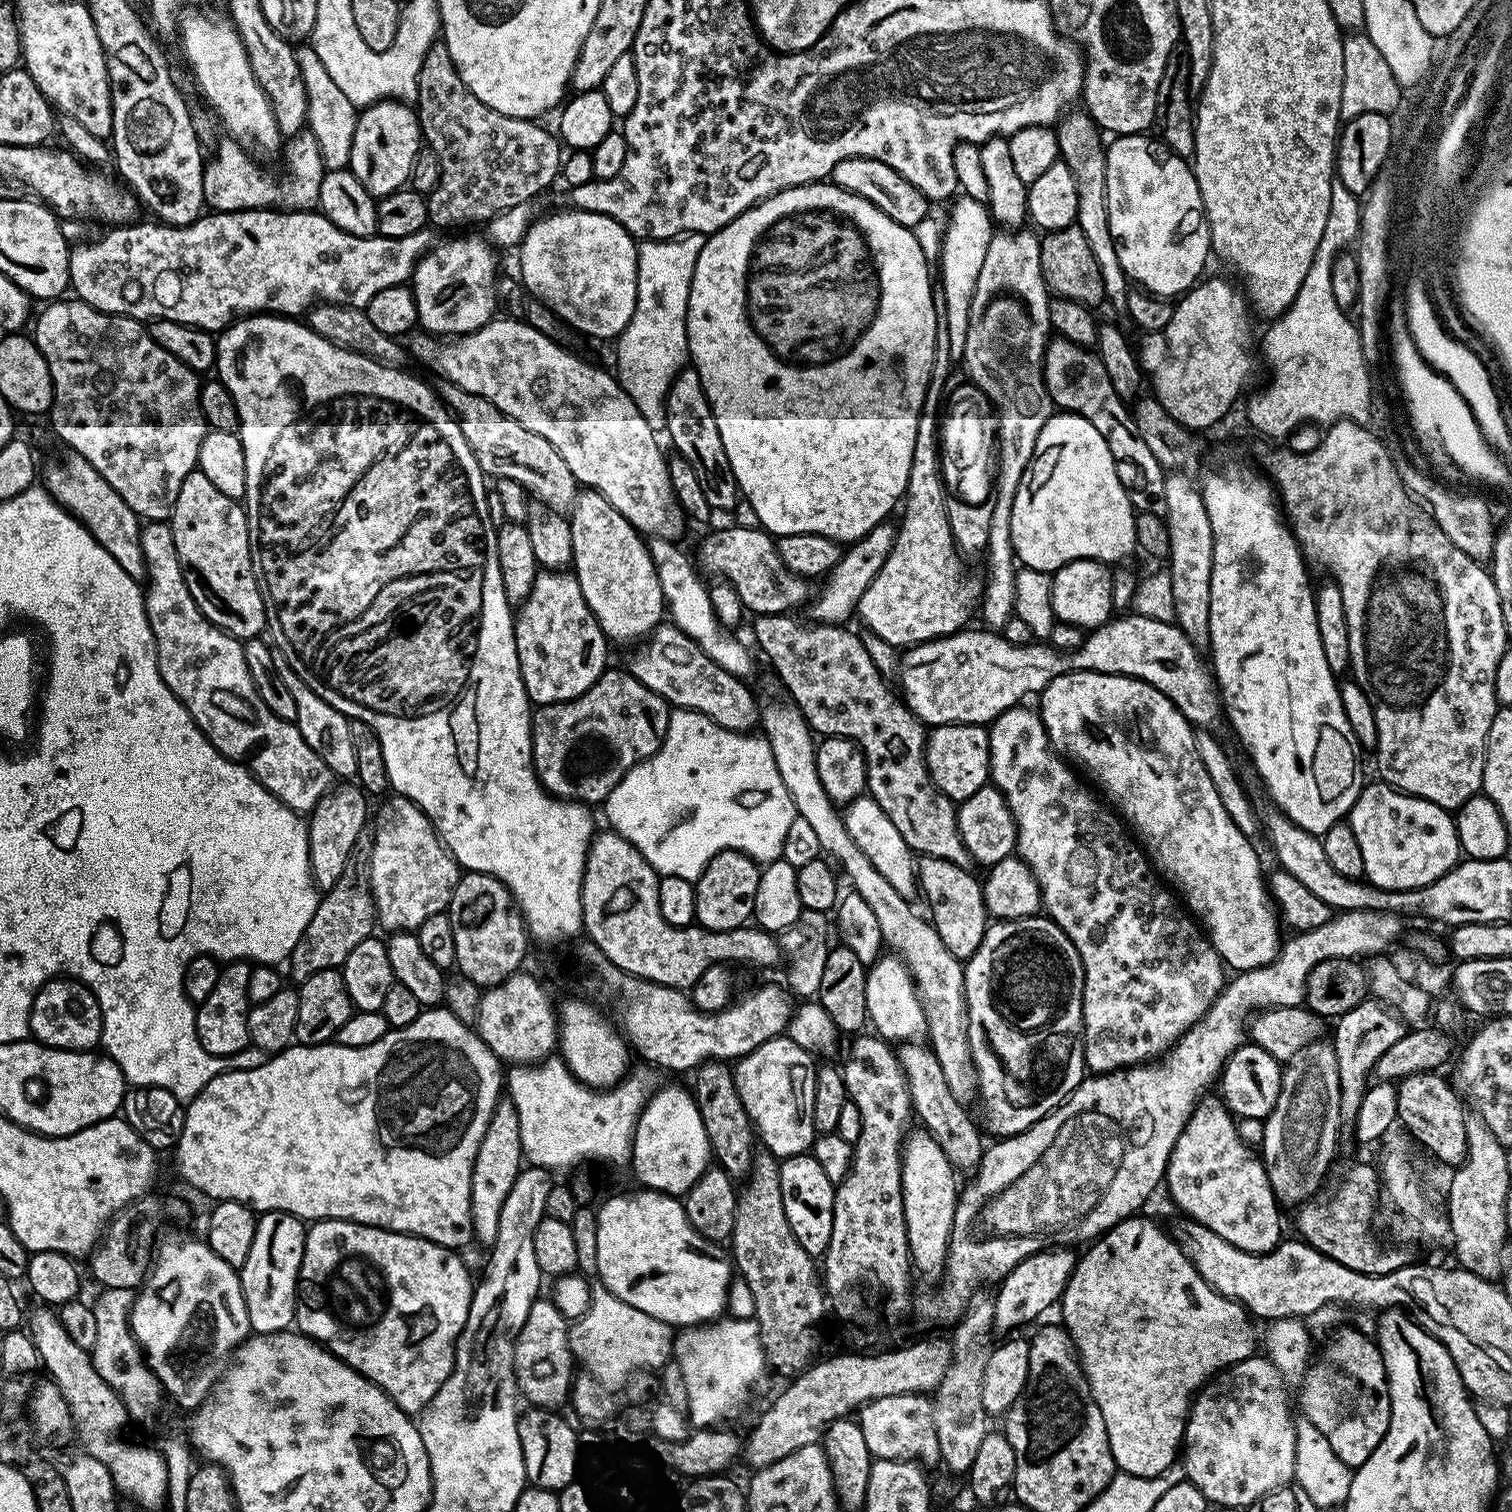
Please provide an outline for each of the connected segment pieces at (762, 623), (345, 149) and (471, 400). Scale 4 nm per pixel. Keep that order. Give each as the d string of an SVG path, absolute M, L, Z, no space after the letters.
M781 614L778 616L762 616L757 615L756 620L752 624L752 632L756 635L756 644L764 651L766 659L772 663L772 668L776 671L778 679L784 683L784 688L789 692L791 703L800 709L800 713L804 715L804 720L808 723L809 728L813 733L819 734L821 737L843 736L853 740L856 745L862 750L864 755L864 765L866 766L866 778L868 786L866 789L867 795L874 798L874 802L878 802L878 806L882 806L882 810L886 810L890 822L894 822L894 827L898 829L898 834L902 834L902 838L906 838L909 848L913 853L920 856L933 856L934 858L942 858L946 862L954 862L958 866L971 869L974 861L972 855L966 850L966 846L962 842L962 834L958 834L958 818L956 817L957 805L950 798L946 798L946 794L942 794L942 790L938 790L938 786L934 786L934 782L928 777L928 767L924 761L924 741L926 739L926 726L921 722L916 715L908 709L908 705L904 703L899 695L896 696L888 689L889 681L878 670L878 666L874 666L874 658L870 658L870 654L866 654L866 646L863 639L859 635L848 629L848 626L838 624L818 624L815 622L807 622L803 624L800 620L795 620L795 615Z
M302 44L296 48L295 57L298 61L300 77L305 83L307 96L307 114L310 131L314 133L315 140L319 144L320 153L323 156L325 169L345 168L349 162L350 146L353 145L354 130L359 116L355 104L342 93L327 73L321 59L310 44Z
M441 379L438 384L438 395L444 401L445 408L455 416L474 458L480 469L489 477L518 482L539 503L550 510L561 514L572 511L578 495L578 485L574 474L570 474L570 466L562 462L562 454L542 438L542 434L534 434L534 430L526 430L514 418L502 414L498 406L494 406L486 398L478 394L470 394L470 390L462 390L462 386L451 384Z

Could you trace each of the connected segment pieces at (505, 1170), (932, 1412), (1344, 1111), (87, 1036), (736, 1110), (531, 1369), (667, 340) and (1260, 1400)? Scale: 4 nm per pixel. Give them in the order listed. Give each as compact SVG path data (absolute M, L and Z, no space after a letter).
M507 1098L496 1101L496 1109L486 1126L486 1134L480 1143L478 1154L474 1158L472 1167L472 1181L470 1182L470 1214L472 1215L472 1234L475 1243L491 1246L498 1235L498 1216L505 1205L506 1196L510 1193L515 1179L522 1175L522 1134L518 1130L518 1110L514 1110L514 1102Z
M911 1394L869 1400L859 1409L858 1423L875 1459L915 1460L924 1466L941 1463L936 1405L931 1395Z
M1366 998L1361 1004L1355 1004L1346 1014L1335 1021L1336 1033L1330 1037L1332 1049L1336 1051L1338 1062L1338 1082L1340 1083L1340 1119L1344 1122L1355 1121L1358 1106L1362 1106L1364 1093L1370 1087L1370 1077L1378 1058L1398 1042L1406 1031L1405 1021L1390 1008L1375 999Z
M48 980L38 990L32 1003L28 1031L48 1048L64 1048L68 1052L86 1052L100 1044L102 1010L89 988L79 980Z
M707 1060L694 1069L690 1091L696 1099L698 1114L702 1114L702 1126L706 1126L706 1138L712 1147L715 1163L723 1168L733 1181L740 1182L752 1168L752 1158L758 1151L758 1137L752 1120L738 1098L733 1069L722 1060Z
M538 1298L530 1308L526 1324L516 1340L516 1379L520 1382L520 1391L532 1399L533 1405L555 1409L567 1405L573 1388L574 1353L572 1342L568 1339L569 1321L548 1298Z
M685 234L674 240L642 240L636 249L636 305L634 314L615 341L616 368L620 384L626 394L638 406L642 418L654 430L664 430L668 426L665 400L674 378L680 369L689 363L688 354L688 299L694 278L694 266L698 254L702 254L705 237L700 234Z
M1253 1354L1224 1369L1200 1389L1184 1425L1182 1463L1184 1475L1208 1499L1209 1505L1247 1509L1248 1505L1295 1477L1296 1422L1288 1401L1289 1385L1284 1375L1263 1354Z

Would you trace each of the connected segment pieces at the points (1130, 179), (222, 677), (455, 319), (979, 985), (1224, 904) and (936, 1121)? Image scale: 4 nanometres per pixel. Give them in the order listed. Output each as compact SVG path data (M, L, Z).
M1144 134L1117 136L1111 141L1113 144L1107 145L1104 157L1110 234L1116 240L1118 262L1122 262L1122 270L1133 285L1153 296L1176 298L1205 275L1204 267L1212 252L1212 231L1208 228L1208 216L1204 213L1193 165L1185 157L1171 152L1159 139L1148 138Z
M148 522L141 527L140 533L148 567L144 609L156 643L156 665L166 686L170 686L170 690L186 706L202 734L206 734L208 741L225 758L244 765L258 783L266 786L270 794L274 794L295 812L311 813L313 806L333 787L332 771L328 769L326 762L322 762L322 758L318 758L318 754L314 754L314 750L310 750L295 722L278 718L278 714L271 712L266 702L262 702L254 686L254 678L250 678L250 670L246 666L243 643L229 632L223 632L218 625L211 624L194 602L186 586L178 550L174 546L171 523Z
M460 236L457 240L439 244L429 248L412 271L419 327L425 333L435 334L440 338L455 338L468 332L476 332L493 319L495 312L492 311L497 311L498 308L497 253L487 239L479 240L476 236Z
M1037 914L1021 920L998 920L989 923L984 932L978 950L964 964L964 1006L968 1017L970 1032L970 1051L974 1069L974 1084L978 1089L978 1100L984 1103L984 1120L993 1132L993 1137L1003 1138L1017 1136L1034 1122L1038 1122L1047 1112L1053 1112L1064 1102L1069 1094L1085 1079L1084 1067L1084 1019L1082 1018L1082 1002L1084 1001L1084 967L1082 958L1070 942L1070 938L1047 915Z
M1068 672L1065 676L1057 678L1055 684L1048 684L1044 687L1043 692L1039 693L1039 700L1038 711L1044 723L1048 740L1053 748L1069 761L1077 760L1082 767L1089 768L1092 771L1093 778L1100 783L1101 789L1099 788L1099 791L1119 809L1123 819L1133 829L1136 827L1144 835L1145 841L1143 840L1143 843L1146 845L1146 852L1150 857L1151 863L1159 869L1163 879L1170 882L1173 889L1179 892L1180 888L1181 893L1179 892L1179 895L1186 901L1187 911L1202 925L1203 931L1208 939L1212 941L1214 950L1219 954L1220 959L1224 961L1225 965L1229 969L1236 968L1232 970L1241 973L1269 964L1278 955L1282 947L1282 935L1280 936L1282 924L1278 919L1275 907L1270 903L1266 887L1266 872L1260 869L1260 856L1256 853L1255 846L1252 845L1253 841L1249 837L1244 836L1242 830L1238 830L1238 826L1234 826L1230 814L1226 814L1226 806L1222 806L1222 798L1218 798L1218 790L1214 790L1214 782L1210 782L1210 774L1206 774L1206 766L1202 766L1202 758L1198 758L1196 732L1193 725L1189 724L1188 719L1173 706L1170 698L1163 696L1154 686L1150 686L1141 680L1136 680L1132 676L1111 676L1101 672Z
M904 1042L895 1049L895 1054L908 1083L915 1119L920 1120L919 1123L927 1129L934 1142L938 1142L942 1154L946 1154L953 1168L965 1174L975 1172L984 1156L986 1144L985 1141L980 1141L980 1132L971 1116L964 1110L965 1105L954 1098L952 1089L946 1082L946 1074L942 1074L942 1066L936 1053L927 1043Z

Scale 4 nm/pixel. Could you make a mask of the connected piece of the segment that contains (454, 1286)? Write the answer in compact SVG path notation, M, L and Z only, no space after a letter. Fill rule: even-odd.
M352 1220L315 1221L307 1229L304 1237L304 1253L300 1267L300 1278L303 1283L299 1285L296 1297L295 1327L303 1335L309 1336L311 1340L323 1344L339 1360L346 1361L357 1372L363 1373L368 1380L374 1381L402 1408L412 1410L415 1404L427 1406L442 1390L442 1386L448 1381L453 1368L456 1367L456 1348L460 1335L466 1326L466 1318L470 1314L474 1277L472 1278L471 1274L468 1273L468 1268L460 1256L463 1255L459 1251L435 1244L421 1236L407 1236L405 1232L387 1232L385 1228L369 1228L366 1224L356 1224Z

